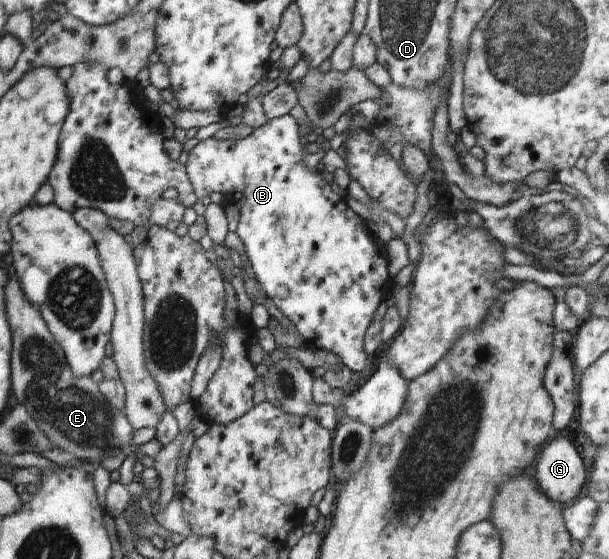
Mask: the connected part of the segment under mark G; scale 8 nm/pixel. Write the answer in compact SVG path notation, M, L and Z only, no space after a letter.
M554 438L538 458L535 478L544 494L564 507L585 492L586 468L568 438Z

